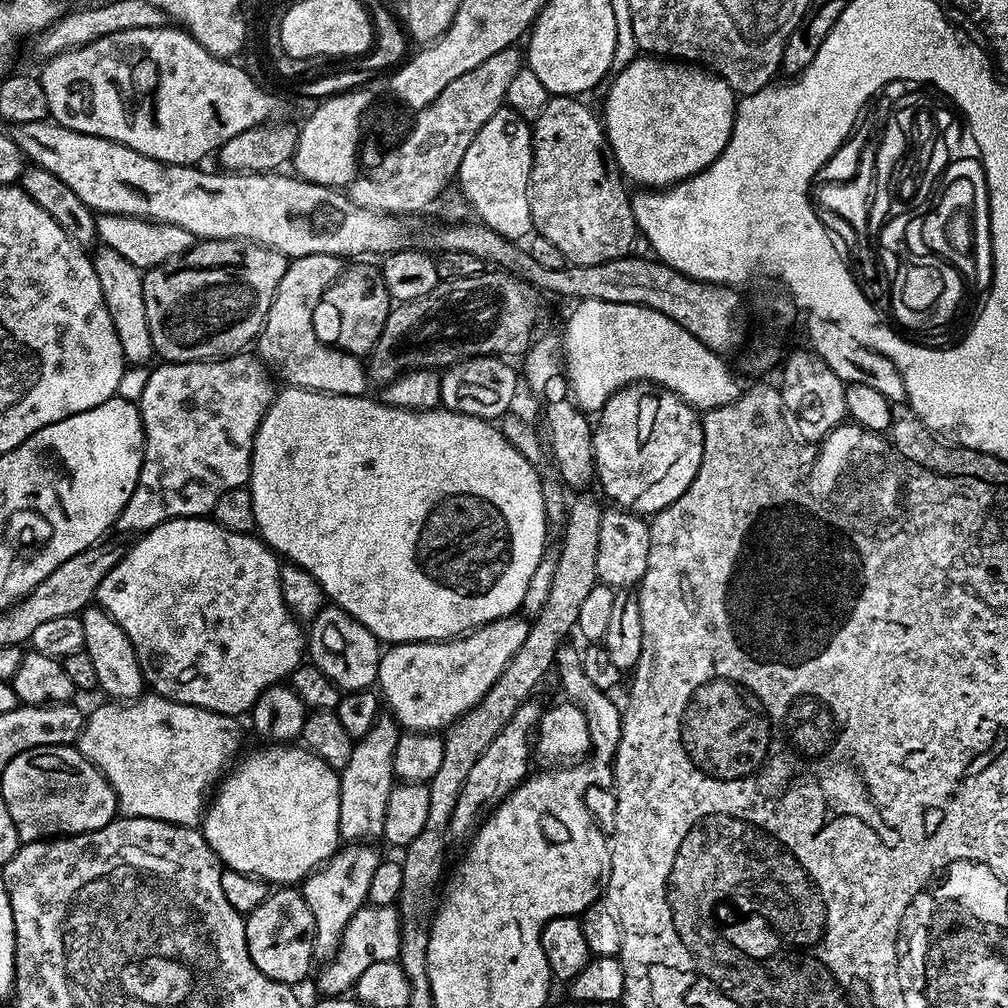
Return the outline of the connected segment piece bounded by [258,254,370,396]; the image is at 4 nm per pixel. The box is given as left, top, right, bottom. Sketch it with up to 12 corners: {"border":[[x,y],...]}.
{"border":[[342,260],[288,265],[258,337],[283,383],[363,396],[359,356],[316,337]]}

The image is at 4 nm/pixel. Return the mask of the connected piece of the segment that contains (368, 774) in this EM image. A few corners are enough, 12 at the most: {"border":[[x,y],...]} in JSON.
{"border":[[380,714],[339,769],[344,842],[384,835],[402,729]]}

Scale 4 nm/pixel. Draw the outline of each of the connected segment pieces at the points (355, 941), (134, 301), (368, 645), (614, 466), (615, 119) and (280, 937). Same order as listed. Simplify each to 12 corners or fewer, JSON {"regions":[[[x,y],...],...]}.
{"regions":[[[365,903],[323,965],[321,997],[343,997],[400,955],[400,914]],[[101,245],[92,265],[125,361],[155,348],[141,269]],[[323,608],[306,652],[344,694],[376,684],[381,641]],[[619,388],[592,434],[615,507],[651,518],[694,482],[701,413]],[[637,55],[602,123],[625,181],[664,190],[724,153],[738,96]],[[280,886],[244,921],[266,978],[299,985],[314,965],[314,914]]]}

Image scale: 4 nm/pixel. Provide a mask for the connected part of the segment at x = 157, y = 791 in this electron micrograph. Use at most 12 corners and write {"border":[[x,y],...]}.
{"border":[[155,694],[78,747],[126,816],[195,825],[241,721]]}

